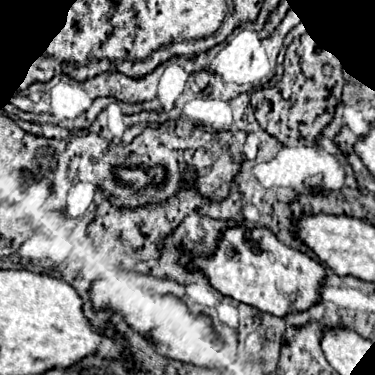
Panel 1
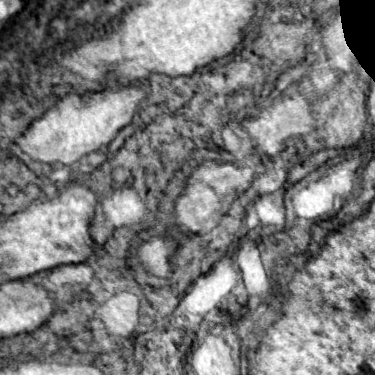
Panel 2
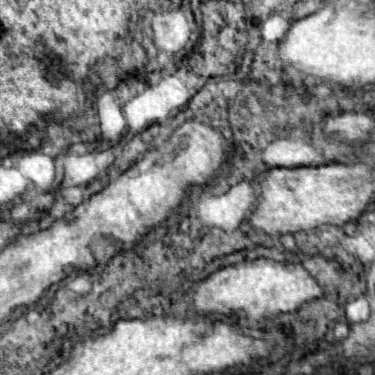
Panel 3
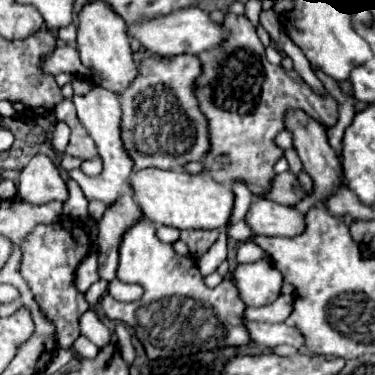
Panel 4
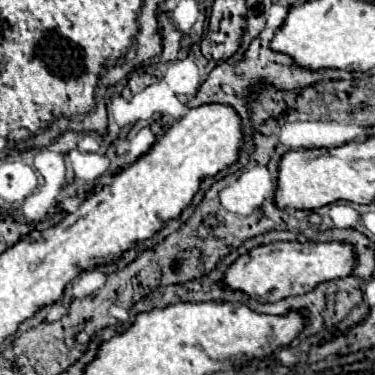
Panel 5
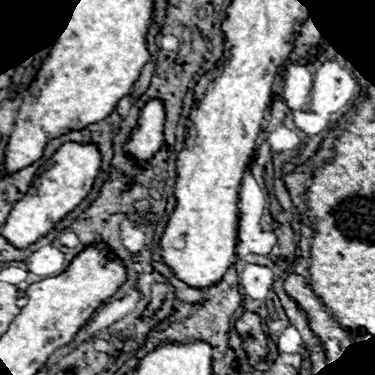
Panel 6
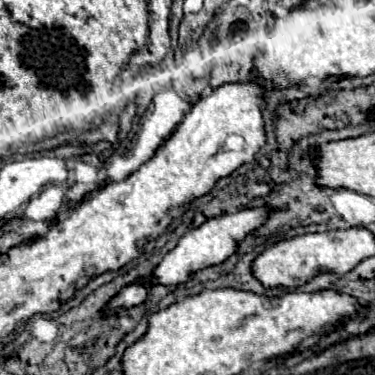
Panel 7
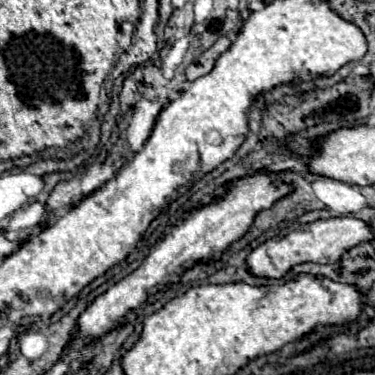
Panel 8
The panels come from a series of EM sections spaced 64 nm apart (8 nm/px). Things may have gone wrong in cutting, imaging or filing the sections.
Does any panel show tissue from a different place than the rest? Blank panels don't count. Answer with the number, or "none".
4

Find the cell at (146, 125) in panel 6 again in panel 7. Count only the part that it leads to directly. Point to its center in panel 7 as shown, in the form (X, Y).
(213, 243)

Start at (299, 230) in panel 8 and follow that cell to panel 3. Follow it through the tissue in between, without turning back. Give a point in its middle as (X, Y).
(254, 292)

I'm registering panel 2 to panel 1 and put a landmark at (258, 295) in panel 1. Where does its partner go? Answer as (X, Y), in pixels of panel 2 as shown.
(46, 207)

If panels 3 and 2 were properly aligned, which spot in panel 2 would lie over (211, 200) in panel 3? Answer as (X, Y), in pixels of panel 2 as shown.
(128, 217)

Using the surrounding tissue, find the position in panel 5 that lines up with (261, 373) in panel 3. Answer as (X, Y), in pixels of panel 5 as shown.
(281, 358)

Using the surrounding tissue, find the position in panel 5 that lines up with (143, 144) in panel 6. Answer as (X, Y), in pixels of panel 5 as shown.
(197, 249)

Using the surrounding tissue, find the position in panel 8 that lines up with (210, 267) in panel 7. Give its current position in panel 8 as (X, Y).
(196, 268)

